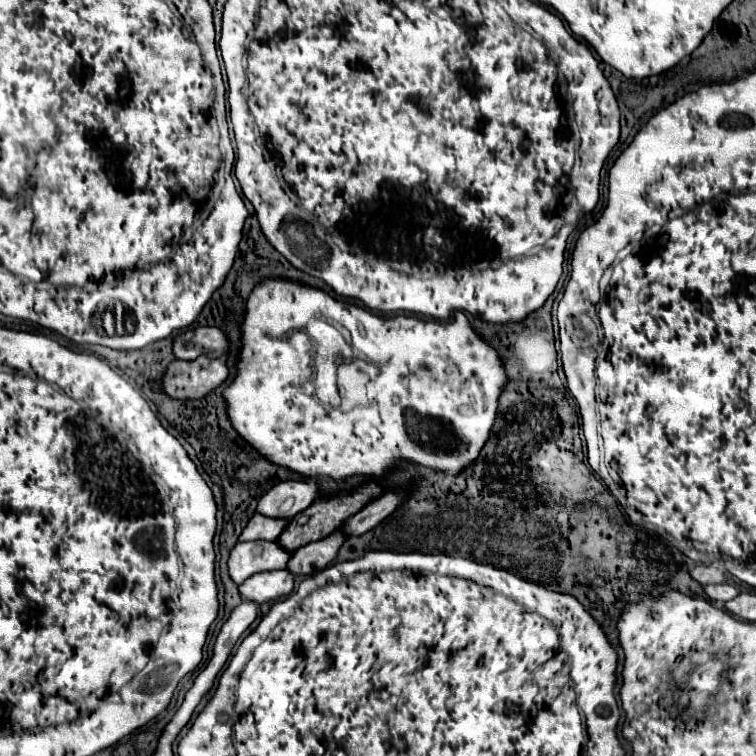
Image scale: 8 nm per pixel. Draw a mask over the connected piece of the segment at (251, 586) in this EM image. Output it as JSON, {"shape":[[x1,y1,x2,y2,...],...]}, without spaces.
{"shape":[[287,569,257,573,239,585,239,595,243,601,267,603,275,601,293,591,293,575]]}

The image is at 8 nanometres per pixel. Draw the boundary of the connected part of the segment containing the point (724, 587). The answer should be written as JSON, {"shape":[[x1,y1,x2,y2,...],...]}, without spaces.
{"shape":[[719,583,719,585,707,585,703,587,705,595,711,597,713,601,729,601,733,599,735,595,739,595,739,589,733,587,733,585,727,585,727,583]]}

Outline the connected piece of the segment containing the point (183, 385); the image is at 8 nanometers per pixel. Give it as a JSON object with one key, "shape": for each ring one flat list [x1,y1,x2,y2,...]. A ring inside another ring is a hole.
{"shape":[[197,357,193,361,171,361,161,377,161,389,171,399,201,399,225,379,225,359]]}

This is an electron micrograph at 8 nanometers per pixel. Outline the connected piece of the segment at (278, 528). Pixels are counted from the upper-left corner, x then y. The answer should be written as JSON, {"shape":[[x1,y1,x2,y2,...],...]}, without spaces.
{"shape":[[253,515,245,525,239,541,275,541,285,529,285,519,271,519,263,515]]}

